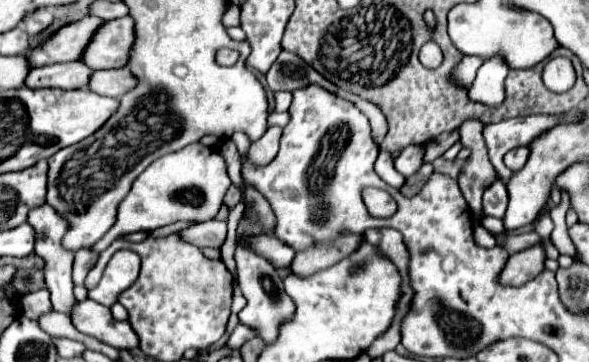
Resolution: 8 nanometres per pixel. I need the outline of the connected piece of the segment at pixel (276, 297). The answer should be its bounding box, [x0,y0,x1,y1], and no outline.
[236,214,294,346]

